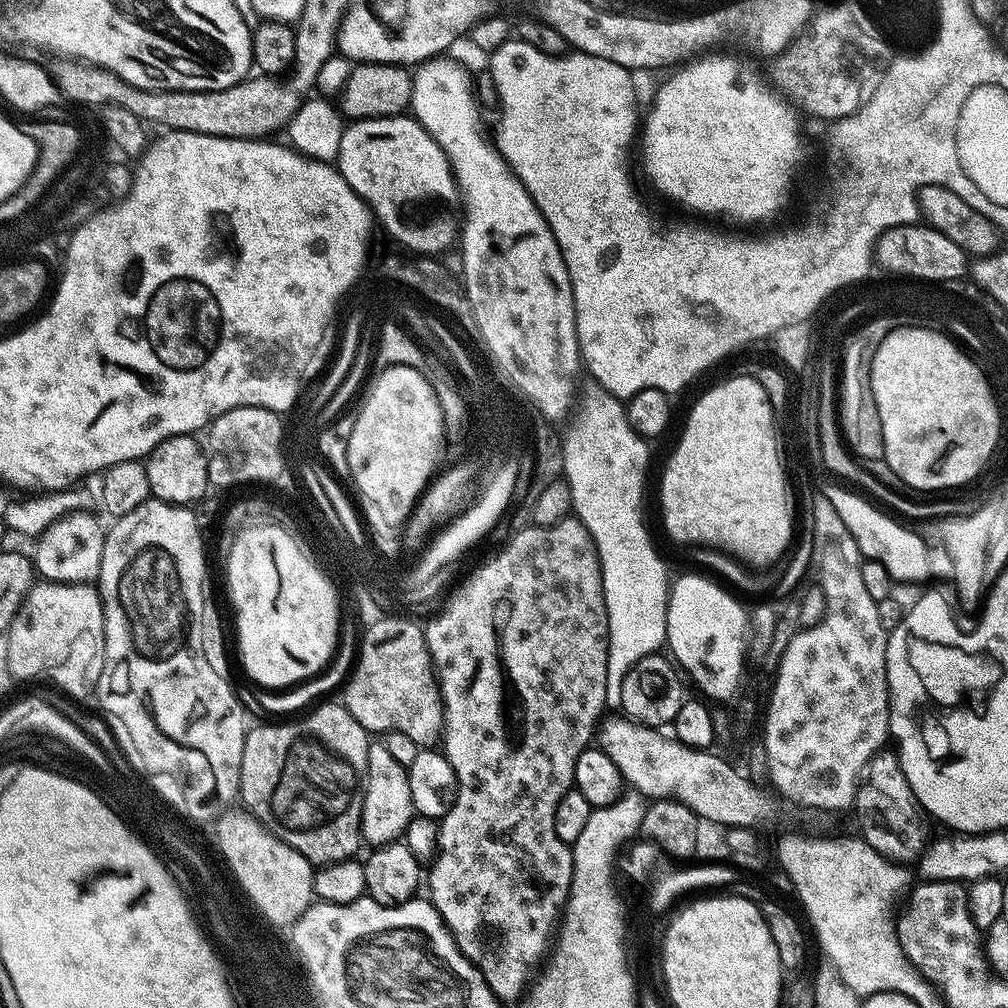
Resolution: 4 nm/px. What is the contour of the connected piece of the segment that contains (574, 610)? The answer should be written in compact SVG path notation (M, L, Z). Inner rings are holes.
M565 518L548 528L527 526L512 536L512 541L493 560L476 568L456 588L456 593L444 604L444 609L424 628L432 667L440 682L440 696L444 699L444 731L442 751L456 775L456 801L439 821L440 843L432 869L426 872L426 892L444 919L444 925L452 931L460 953L484 976L490 990L502 1002L515 1001L521 995L524 978L542 952L547 953L554 936L554 925L559 921L568 891L572 885L572 850L554 831L554 810L565 794L573 791L576 779L574 766L578 754L593 743L598 725L605 715L604 704L609 703L606 694L606 666L608 665L608 611L604 597L604 583L596 544L583 522Z

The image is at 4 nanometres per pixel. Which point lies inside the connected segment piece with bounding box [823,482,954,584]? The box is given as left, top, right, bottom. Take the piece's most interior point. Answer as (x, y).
(907, 557)

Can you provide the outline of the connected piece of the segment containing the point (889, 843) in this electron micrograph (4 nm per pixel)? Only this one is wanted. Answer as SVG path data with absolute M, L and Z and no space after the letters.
M881 750L868 763L866 775L856 791L855 812L856 820L860 823L859 835L885 860L919 861L930 843L929 817L910 790L910 782L906 782L906 774L902 774L900 758L895 751Z

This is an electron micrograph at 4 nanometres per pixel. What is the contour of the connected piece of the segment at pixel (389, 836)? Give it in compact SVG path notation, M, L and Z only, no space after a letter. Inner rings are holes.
M382 742L368 746L368 779L364 790L360 830L365 841L372 846L383 846L399 841L412 821L414 809L410 798L408 770L399 764Z

